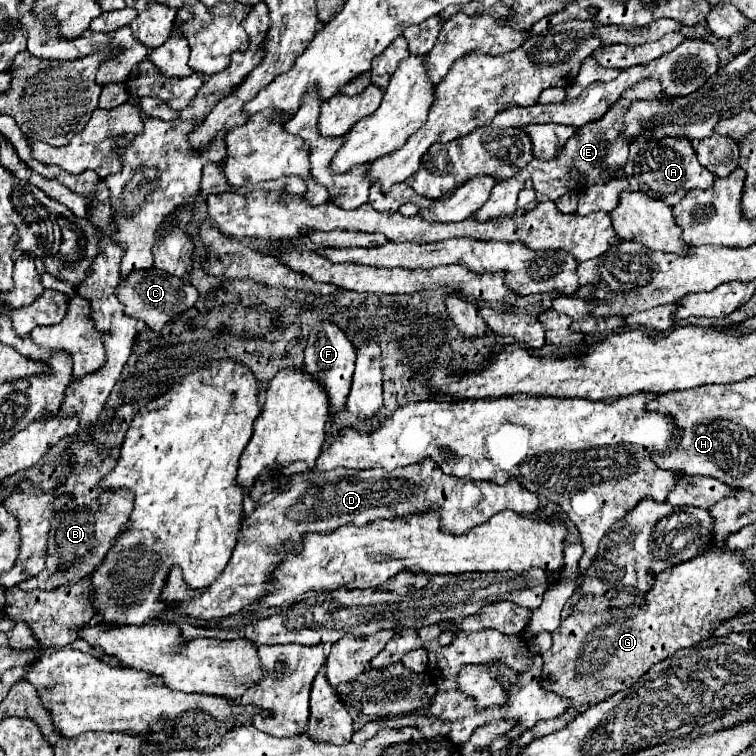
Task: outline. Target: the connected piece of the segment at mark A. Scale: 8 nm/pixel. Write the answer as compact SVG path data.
M682 139L644 141L638 147L638 153L634 157L634 175L632 177L636 179L642 193L664 201L670 207L674 207L688 191L710 189L714 185L714 175L698 163L690 141L682 141Z

